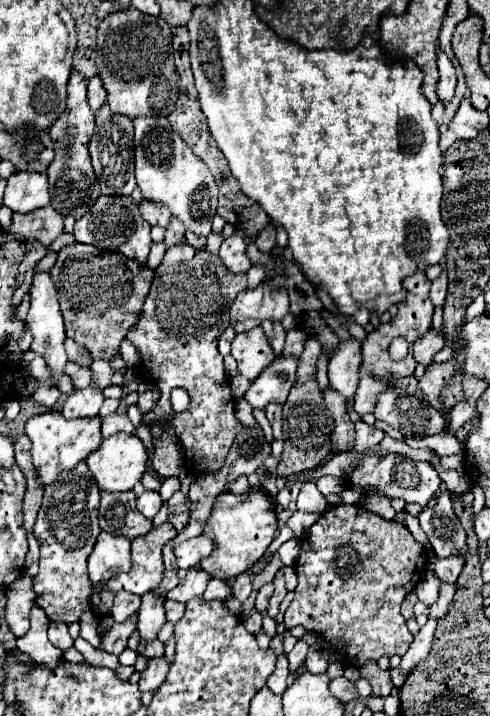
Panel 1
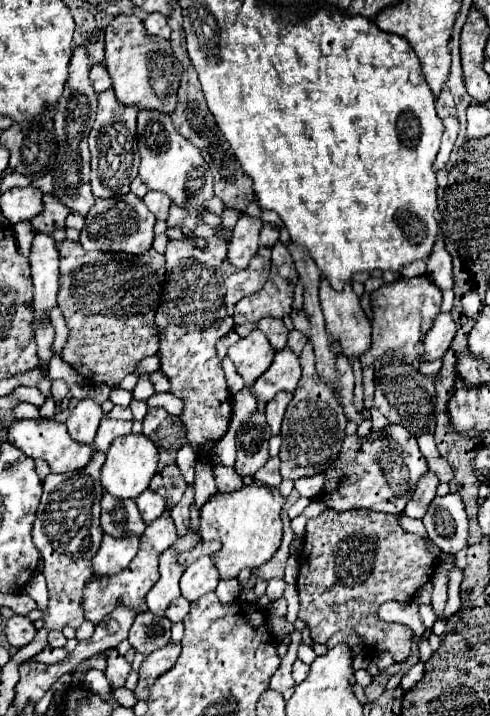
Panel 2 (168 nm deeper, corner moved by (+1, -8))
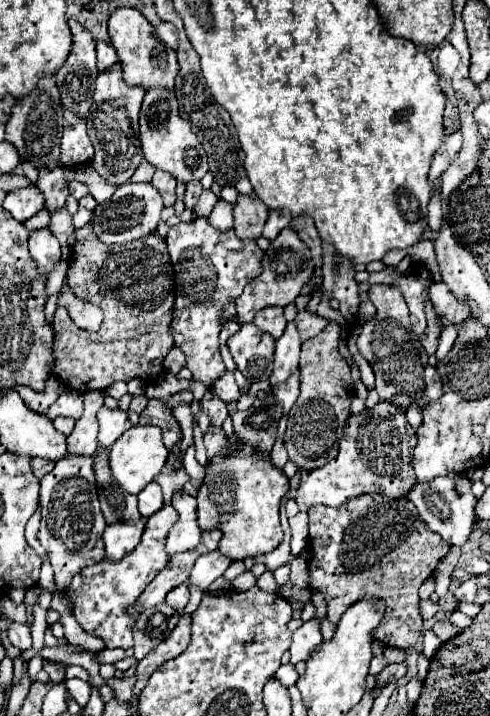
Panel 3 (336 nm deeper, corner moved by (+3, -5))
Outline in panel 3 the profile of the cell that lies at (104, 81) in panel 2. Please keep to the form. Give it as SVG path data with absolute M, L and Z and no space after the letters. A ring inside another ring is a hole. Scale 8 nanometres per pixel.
M97 41L97 69L105 71L109 69L113 63L117 61L117 53L113 49L113 45L105 43L105 41Z

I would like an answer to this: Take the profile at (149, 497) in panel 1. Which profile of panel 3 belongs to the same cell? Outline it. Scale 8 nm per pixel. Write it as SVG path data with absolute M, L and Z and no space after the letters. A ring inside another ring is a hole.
M153 481L149 483L139 495L139 513L143 517L151 517L153 513L157 513L163 507L163 495L161 495L161 487Z

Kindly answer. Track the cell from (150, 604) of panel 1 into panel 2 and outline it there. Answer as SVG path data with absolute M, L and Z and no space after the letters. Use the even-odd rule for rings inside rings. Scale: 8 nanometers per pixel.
M189 530L187 536L177 538L177 542L159 556L159 574L161 574L161 578L157 580L157 584L147 594L147 608L155 616L165 616L165 610L169 608L169 604L175 598L181 596L179 594L179 578L183 574L183 568L177 566L177 554L181 550L193 548L197 542L199 542L199 536Z

